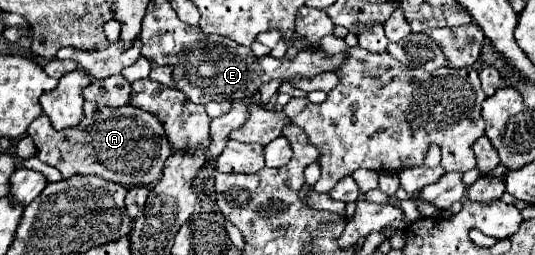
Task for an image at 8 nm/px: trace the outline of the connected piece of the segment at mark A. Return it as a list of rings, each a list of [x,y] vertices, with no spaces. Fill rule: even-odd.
[[[85,103],[85,113],[79,127],[57,131],[49,123],[47,115],[37,117],[27,135],[37,145],[37,157],[53,167],[57,167],[63,177],[73,175],[97,175],[107,181],[121,183],[123,187],[149,185],[161,177],[165,159],[171,155],[171,145],[163,123],[149,111],[137,107],[99,107],[95,103]]]

